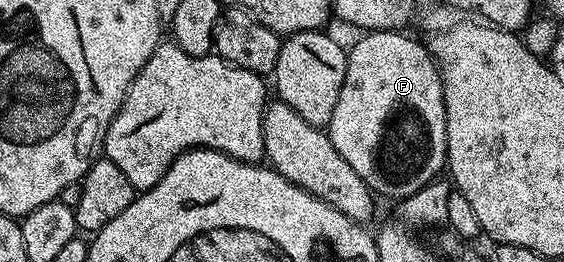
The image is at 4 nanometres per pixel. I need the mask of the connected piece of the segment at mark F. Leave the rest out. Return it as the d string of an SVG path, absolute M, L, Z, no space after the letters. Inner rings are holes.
M372 31L349 48L344 85L328 124L328 134L336 153L360 173L375 196L387 195L401 201L439 178L446 167L446 110L442 73L425 42L417 43L410 33Z

